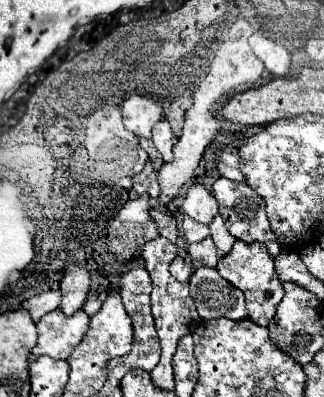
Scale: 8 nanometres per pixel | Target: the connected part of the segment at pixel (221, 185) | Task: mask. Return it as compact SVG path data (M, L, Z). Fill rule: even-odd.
M217 178L213 184L213 196L219 202L219 214L225 218L227 228L235 238L245 240L245 242L253 242L253 240L263 242L269 248L269 254L273 258L277 258L277 254L281 252L281 244L275 238L273 230L269 226L269 220L265 216L265 202L255 190L251 190L247 184L237 184L227 178Z

